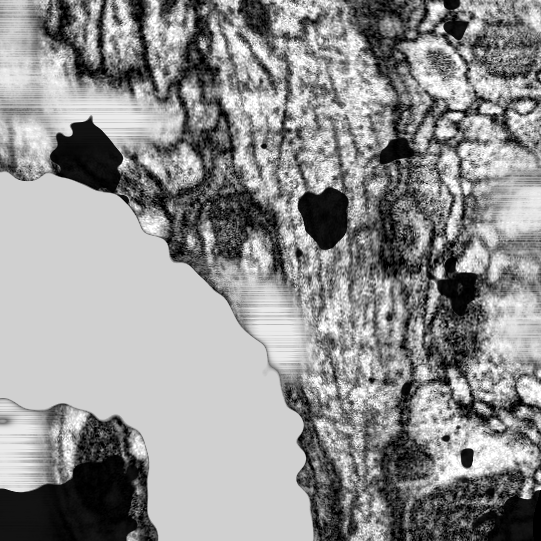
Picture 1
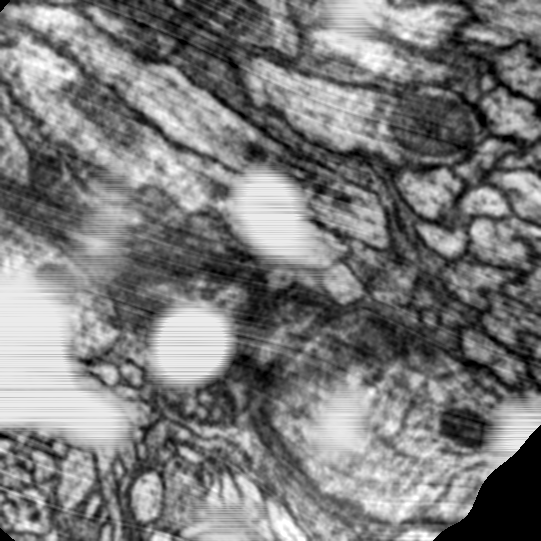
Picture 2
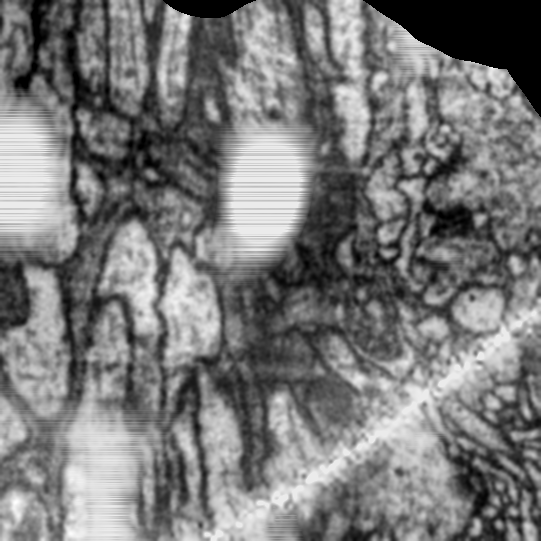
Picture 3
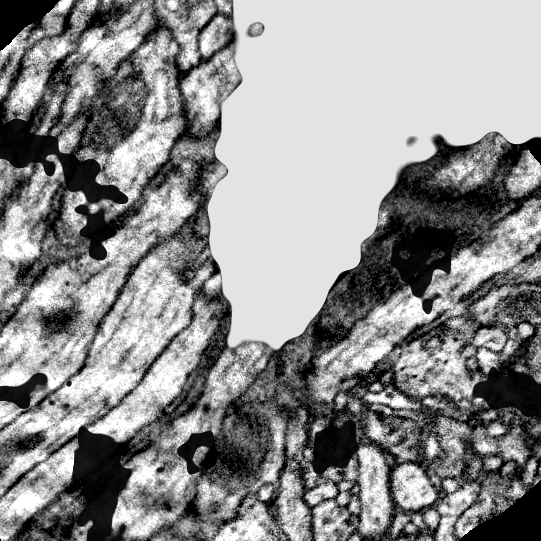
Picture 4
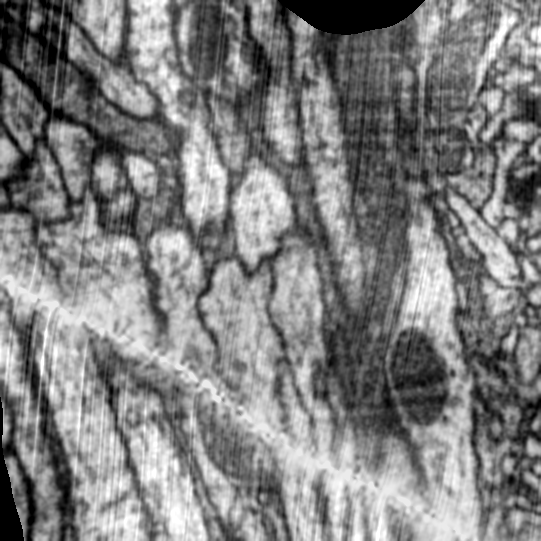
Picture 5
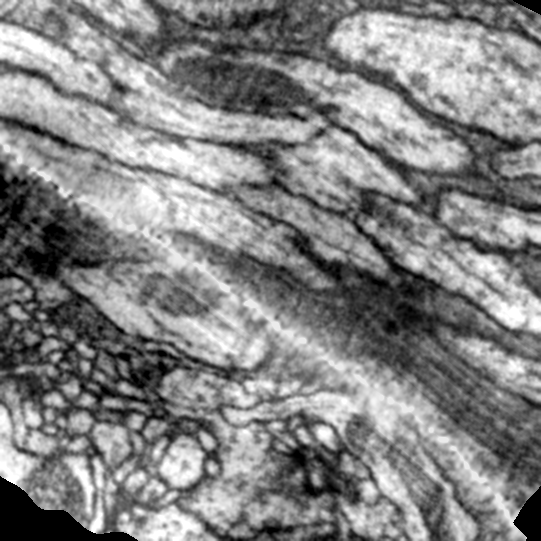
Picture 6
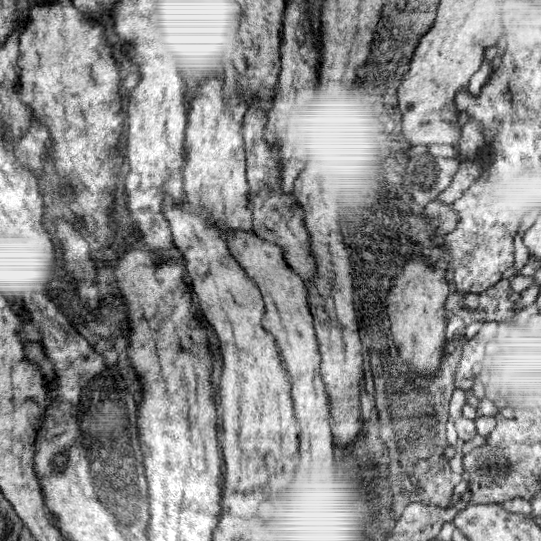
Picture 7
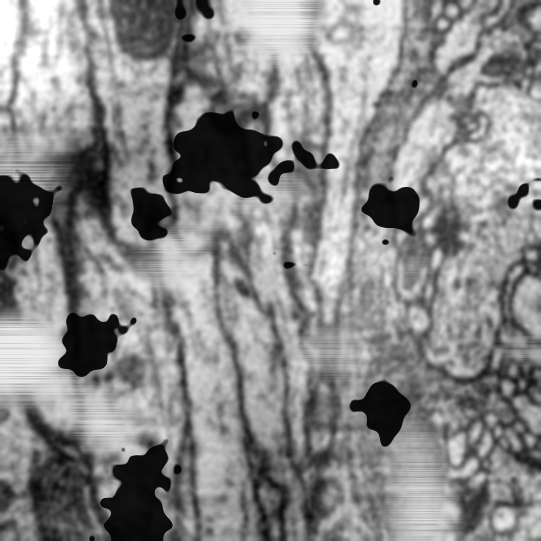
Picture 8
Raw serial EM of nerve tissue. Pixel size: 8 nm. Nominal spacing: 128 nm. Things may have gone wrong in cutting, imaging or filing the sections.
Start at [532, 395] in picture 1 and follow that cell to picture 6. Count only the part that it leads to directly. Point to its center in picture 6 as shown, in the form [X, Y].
[112, 441]

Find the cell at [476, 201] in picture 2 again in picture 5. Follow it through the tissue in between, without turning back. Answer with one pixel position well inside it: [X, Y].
[76, 148]

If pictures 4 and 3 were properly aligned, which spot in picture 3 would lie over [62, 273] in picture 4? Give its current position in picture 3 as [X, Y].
[62, 419]

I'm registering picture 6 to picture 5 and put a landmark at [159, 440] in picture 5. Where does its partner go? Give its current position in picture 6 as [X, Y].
[247, 12]

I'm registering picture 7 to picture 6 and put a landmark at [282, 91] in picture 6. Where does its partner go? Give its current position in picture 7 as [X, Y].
[181, 278]

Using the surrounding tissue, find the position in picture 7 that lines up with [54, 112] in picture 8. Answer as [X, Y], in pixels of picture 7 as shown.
[62, 43]

